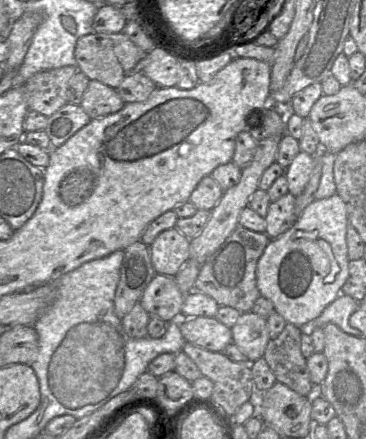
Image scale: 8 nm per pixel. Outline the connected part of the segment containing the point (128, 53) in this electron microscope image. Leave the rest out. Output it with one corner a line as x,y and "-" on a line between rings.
92,32
80,37
75,46
74,56
78,71
84,73
89,80
99,81
116,89
123,79
131,74
137,64
149,52
144,52
124,33

